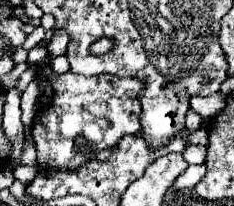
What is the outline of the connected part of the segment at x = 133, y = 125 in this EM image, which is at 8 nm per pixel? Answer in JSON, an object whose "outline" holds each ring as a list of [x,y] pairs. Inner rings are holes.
{"outline":[[[49,66],[37,72],[43,96],[33,122],[33,142],[37,146],[39,164],[51,170],[75,170],[93,160],[101,148],[113,148],[125,134],[141,130],[141,104],[137,94],[143,82],[137,78],[117,78],[103,74],[101,78],[87,78],[73,72],[55,76]]]}

